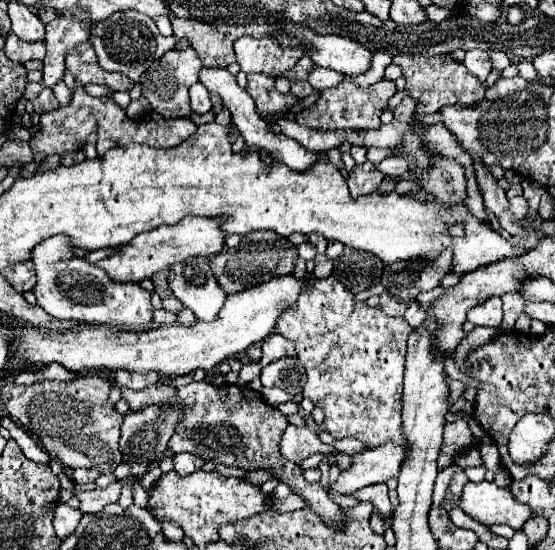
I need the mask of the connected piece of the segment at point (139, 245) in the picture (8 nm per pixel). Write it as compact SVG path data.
M187 216L175 226L159 226L151 232L143 232L135 236L131 242L127 242L123 248L119 248L117 254L113 254L107 260L101 260L99 266L111 274L115 282L141 282L145 278L151 278L153 274L167 270L171 264L193 258L193 256L215 256L221 252L227 234L223 232L223 216L219 218L199 218L199 216Z

